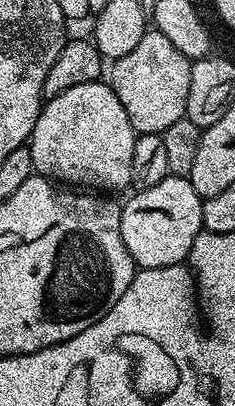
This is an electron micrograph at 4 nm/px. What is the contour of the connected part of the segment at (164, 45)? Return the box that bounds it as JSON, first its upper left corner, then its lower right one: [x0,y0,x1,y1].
[107,30,191,133]

